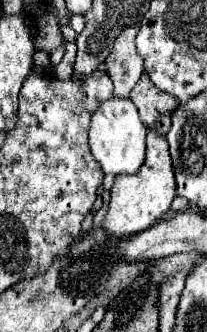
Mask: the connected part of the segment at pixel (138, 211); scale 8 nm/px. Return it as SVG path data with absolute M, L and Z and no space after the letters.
M154 130L148 132L146 162L140 168L140 174L128 176L120 174L112 186L112 198L108 204L108 214L102 220L102 228L114 236L130 236L154 226L164 212L170 210L172 200L176 198L176 182L172 172L172 160L168 154L166 138L158 136Z

